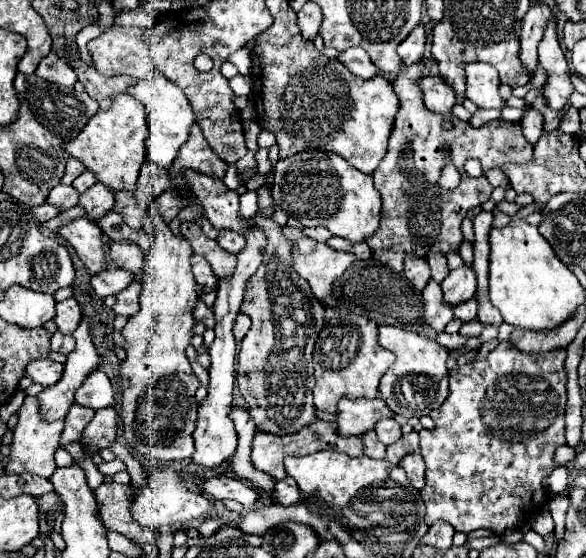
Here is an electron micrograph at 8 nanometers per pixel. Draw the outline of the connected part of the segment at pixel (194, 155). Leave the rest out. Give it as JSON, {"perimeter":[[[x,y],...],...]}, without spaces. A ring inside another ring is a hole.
{"perimeter":[[[196,121],[190,127],[188,141],[180,147],[180,151],[178,151],[172,167],[168,169],[168,173],[172,175],[174,187],[178,187],[182,191],[188,191],[188,183],[182,177],[184,169],[192,169],[192,171],[216,177],[216,179],[222,179],[224,173],[226,173],[226,169],[228,169],[228,165],[212,151],[212,147],[204,139],[204,133],[202,133],[202,129],[198,127]]]}

